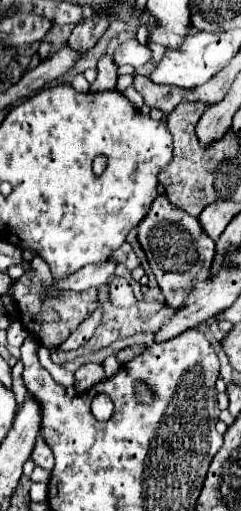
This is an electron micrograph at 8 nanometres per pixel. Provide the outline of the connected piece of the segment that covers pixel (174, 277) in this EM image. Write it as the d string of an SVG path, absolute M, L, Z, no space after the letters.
M158 196L152 202L148 216L140 222L138 244L146 252L148 264L166 298L166 304L172 308L180 308L184 304L192 284L204 280L214 258L214 240L204 234L198 218L184 214L180 208L172 208L166 196Z

